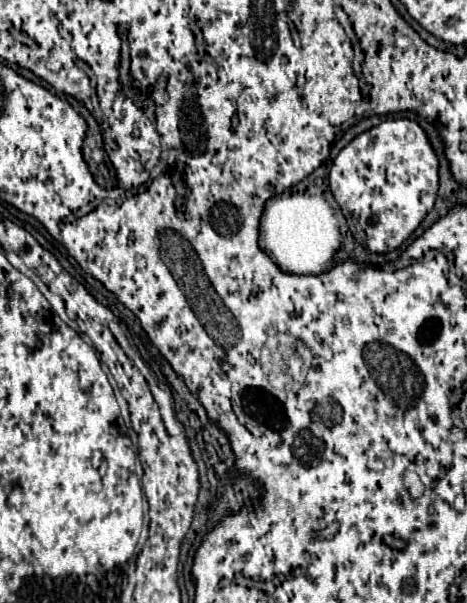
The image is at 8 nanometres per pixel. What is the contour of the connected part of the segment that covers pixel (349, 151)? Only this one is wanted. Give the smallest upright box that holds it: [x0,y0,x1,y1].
[329,120,439,252]

